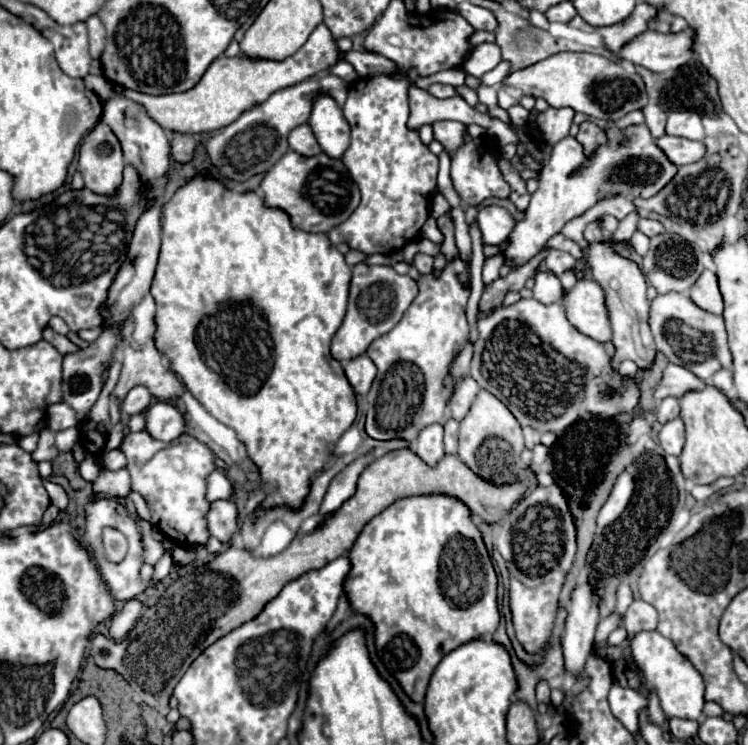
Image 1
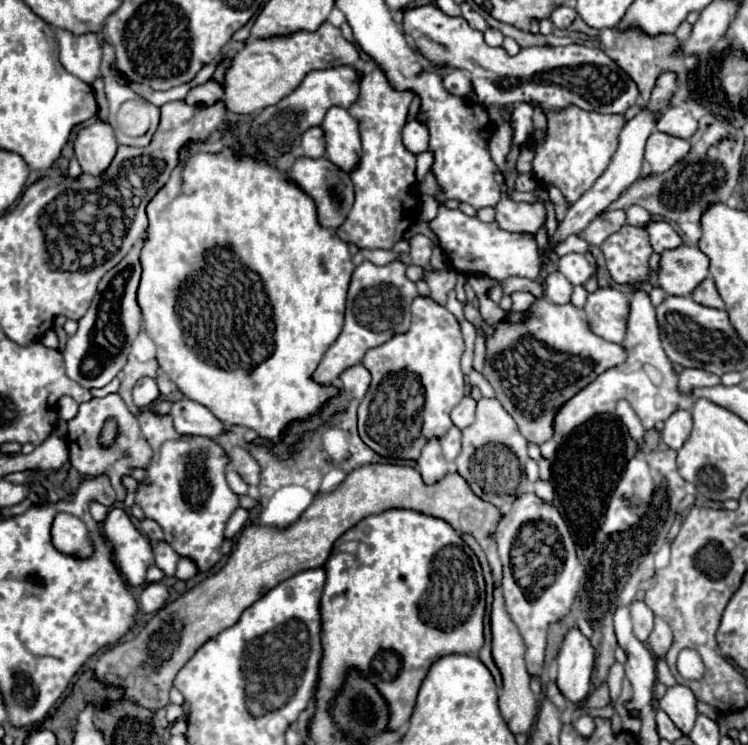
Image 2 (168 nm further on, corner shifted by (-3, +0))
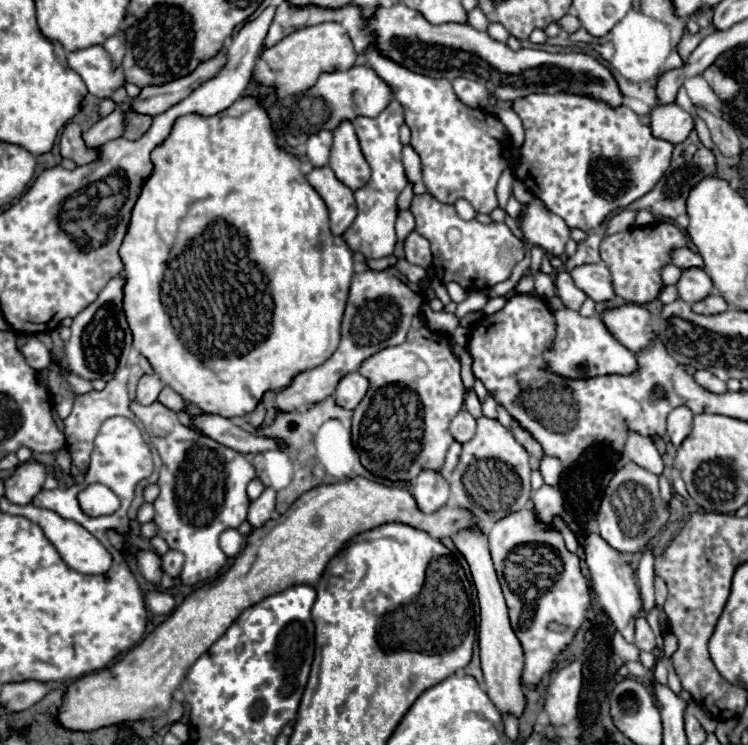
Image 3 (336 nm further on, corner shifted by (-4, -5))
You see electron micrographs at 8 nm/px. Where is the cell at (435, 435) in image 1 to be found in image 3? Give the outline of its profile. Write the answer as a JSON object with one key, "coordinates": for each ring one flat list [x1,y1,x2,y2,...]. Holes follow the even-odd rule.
{"coordinates":[[422,470,418,474,418,478,412,482,410,492,412,492,418,508,422,508,422,512,426,512,426,514,442,508,450,496,448,482,444,480,442,474,434,472,434,470]]}

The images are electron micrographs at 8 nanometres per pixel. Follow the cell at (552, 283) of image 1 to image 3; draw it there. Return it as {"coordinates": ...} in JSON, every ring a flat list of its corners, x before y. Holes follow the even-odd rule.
{"coordinates":[[558,272,556,292,558,292,558,298,572,310,580,310,580,306,586,300,586,294,574,284,574,280,572,280,572,276,568,272]]}

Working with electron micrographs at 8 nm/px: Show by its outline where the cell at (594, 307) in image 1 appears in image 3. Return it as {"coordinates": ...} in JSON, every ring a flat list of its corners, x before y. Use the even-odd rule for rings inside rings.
{"coordinates":[[624,304,620,308,606,310,602,314,602,322,614,334,614,338,632,352,642,352,656,340,652,316,646,306]]}

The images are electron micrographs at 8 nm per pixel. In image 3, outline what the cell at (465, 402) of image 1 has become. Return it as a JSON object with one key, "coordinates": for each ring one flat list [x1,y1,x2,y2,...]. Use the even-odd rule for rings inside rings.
{"coordinates":[[460,410,456,414,456,418,450,422,450,432,452,432,456,442,464,444,464,442,468,442,474,436,474,432,476,432,476,420,466,410]]}

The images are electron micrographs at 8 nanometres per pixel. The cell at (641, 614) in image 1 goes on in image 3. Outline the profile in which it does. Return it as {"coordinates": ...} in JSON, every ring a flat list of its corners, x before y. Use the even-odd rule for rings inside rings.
{"coordinates":[[638,618,636,620,636,636,634,636,634,644,644,650,644,652,652,652,656,648,656,638,654,638,654,632,652,628,648,626,646,618]]}

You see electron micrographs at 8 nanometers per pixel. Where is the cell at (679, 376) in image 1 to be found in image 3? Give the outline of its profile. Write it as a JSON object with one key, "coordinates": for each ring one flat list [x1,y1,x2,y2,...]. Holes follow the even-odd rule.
{"coordinates":[[698,370,698,372,694,374,694,380,696,380,702,388,706,388,706,390,710,390,710,392,714,392,714,394,724,394,724,392,726,392,726,382,718,380,712,372]]}

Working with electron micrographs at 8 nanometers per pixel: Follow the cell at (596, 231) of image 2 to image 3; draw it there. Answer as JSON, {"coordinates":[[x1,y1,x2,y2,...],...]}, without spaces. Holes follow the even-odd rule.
{"coordinates":[[622,210,618,212,610,222,608,222,608,234,616,234,616,232,622,232,622,230,628,230,634,226,634,218,636,218,636,212,634,210]]}

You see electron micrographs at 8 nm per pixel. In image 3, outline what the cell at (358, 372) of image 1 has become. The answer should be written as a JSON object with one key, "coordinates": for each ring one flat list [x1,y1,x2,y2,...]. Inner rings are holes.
{"coordinates":[[352,372,348,376,344,376,336,388,336,404,346,408,346,410,354,410,360,400,364,398,368,390,368,380,364,376,360,376,358,372]]}

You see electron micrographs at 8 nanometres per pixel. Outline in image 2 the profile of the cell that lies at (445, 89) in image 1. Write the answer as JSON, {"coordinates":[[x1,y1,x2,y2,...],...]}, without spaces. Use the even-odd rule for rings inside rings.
{"coordinates":[[453,69,451,73,447,73,443,77,443,87,457,97,465,97,467,93,471,93,471,79,465,71,461,69]]}

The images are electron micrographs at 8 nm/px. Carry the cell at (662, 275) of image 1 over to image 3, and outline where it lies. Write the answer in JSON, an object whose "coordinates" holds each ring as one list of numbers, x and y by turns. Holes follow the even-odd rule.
{"coordinates":[[698,268,684,270,676,288,678,288,680,298,688,304,704,300,706,296,710,296,714,292,714,284,708,278,708,274,704,270,698,270]]}

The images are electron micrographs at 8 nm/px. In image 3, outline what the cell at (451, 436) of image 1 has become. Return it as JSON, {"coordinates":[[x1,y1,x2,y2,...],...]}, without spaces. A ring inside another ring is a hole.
{"coordinates":[[454,442,452,446,450,446,450,450,448,450,448,456,446,456,446,464,444,464,444,474,448,476,454,468,456,468,456,464,458,464,458,458,460,458,460,450,462,450,462,446,458,444,458,442]]}

